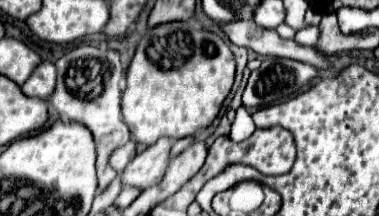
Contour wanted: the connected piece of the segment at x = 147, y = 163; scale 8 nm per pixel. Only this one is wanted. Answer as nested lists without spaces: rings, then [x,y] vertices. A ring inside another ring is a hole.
[[[160,138],[156,144],[144,148],[124,170],[122,170],[122,186],[134,186],[146,190],[160,182],[166,172],[170,160],[170,146],[174,140]]]

